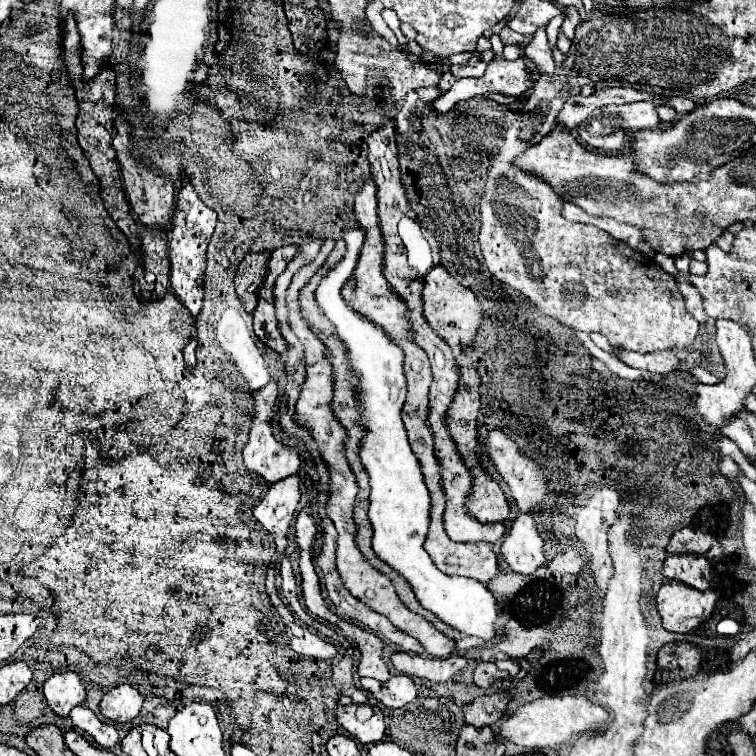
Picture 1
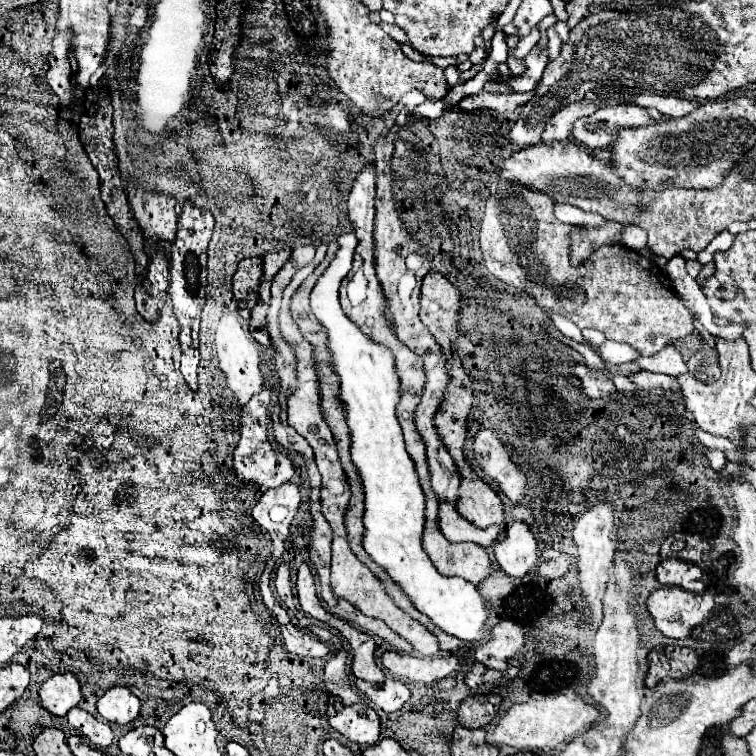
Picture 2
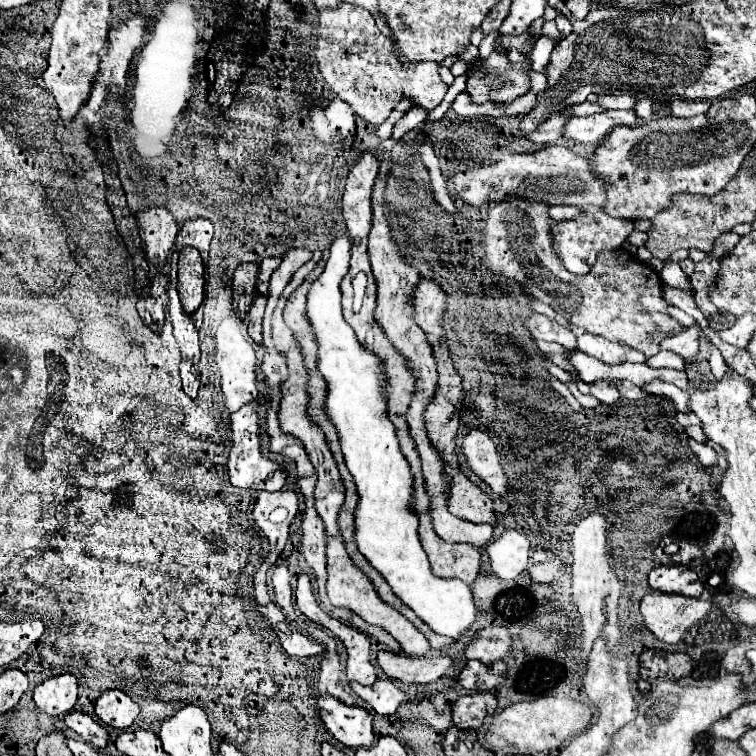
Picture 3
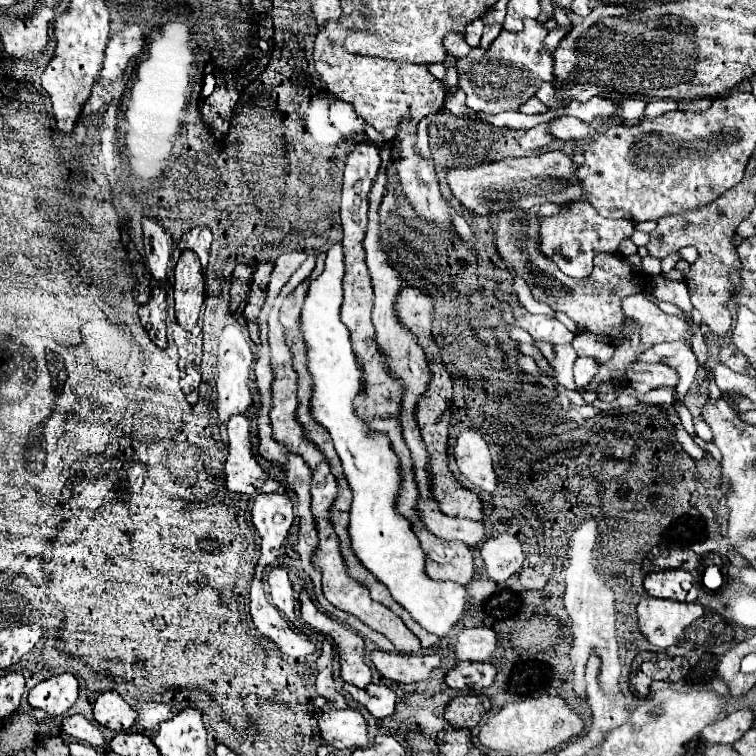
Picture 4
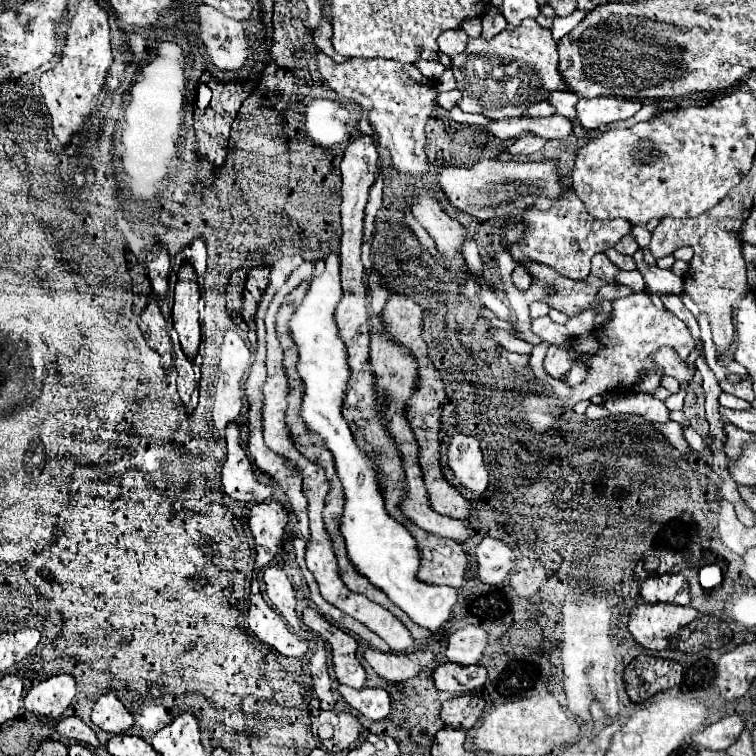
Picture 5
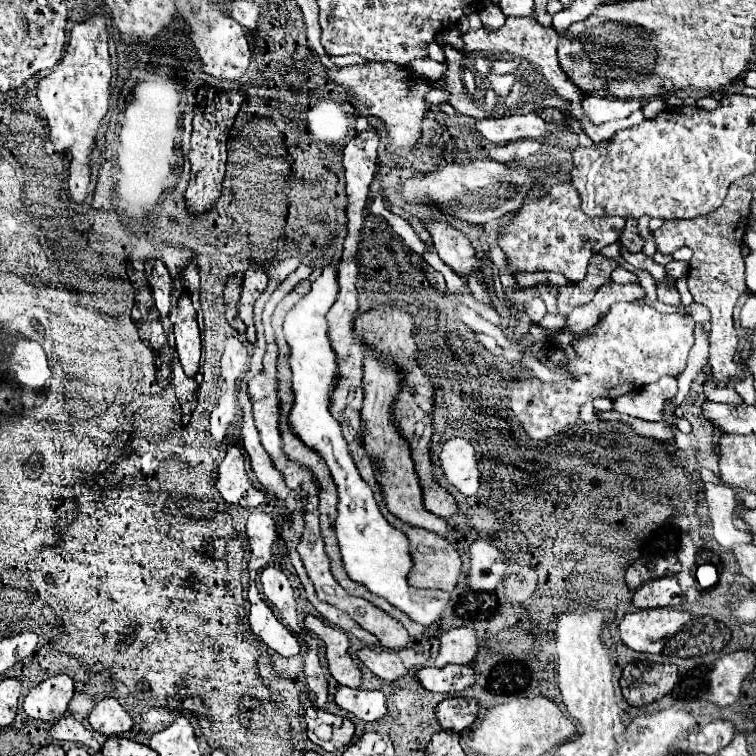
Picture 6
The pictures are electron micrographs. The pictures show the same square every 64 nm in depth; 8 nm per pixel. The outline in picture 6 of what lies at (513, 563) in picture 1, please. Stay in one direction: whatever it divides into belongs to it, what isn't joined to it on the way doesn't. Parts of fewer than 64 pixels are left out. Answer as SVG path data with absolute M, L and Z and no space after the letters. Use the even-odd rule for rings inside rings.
M474 542L468 548L468 554L470 568L466 586L470 590L496 590L508 568L506 556L488 542Z

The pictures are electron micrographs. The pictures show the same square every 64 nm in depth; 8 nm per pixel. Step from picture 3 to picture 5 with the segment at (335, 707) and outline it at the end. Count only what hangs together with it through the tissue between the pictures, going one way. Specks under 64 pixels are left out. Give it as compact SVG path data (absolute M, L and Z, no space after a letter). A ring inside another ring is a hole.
M310 708L310 726L322 748L330 748L330 752L340 752L356 746L360 722L352 714L346 712L324 712Z

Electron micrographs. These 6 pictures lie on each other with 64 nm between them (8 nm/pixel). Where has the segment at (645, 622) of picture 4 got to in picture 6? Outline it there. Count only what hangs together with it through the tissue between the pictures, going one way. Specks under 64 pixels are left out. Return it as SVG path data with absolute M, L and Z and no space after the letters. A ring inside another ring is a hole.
M674 608L636 610L620 620L620 640L634 652L658 654L690 618L688 612Z

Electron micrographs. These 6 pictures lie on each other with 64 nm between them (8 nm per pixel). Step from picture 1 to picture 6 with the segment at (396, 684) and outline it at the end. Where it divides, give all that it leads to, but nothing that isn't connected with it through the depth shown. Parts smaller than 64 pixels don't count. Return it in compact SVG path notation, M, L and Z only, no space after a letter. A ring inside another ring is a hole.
M340 686L334 694L334 702L340 710L364 722L380 720L386 714L386 700L384 694L378 690L358 690Z

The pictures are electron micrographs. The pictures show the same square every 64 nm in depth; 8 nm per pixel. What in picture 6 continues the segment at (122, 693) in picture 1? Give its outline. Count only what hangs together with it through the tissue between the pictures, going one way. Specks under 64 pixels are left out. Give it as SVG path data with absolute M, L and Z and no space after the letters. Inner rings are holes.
M102 698L90 712L88 722L96 732L106 736L118 736L132 728L130 714L114 698Z

